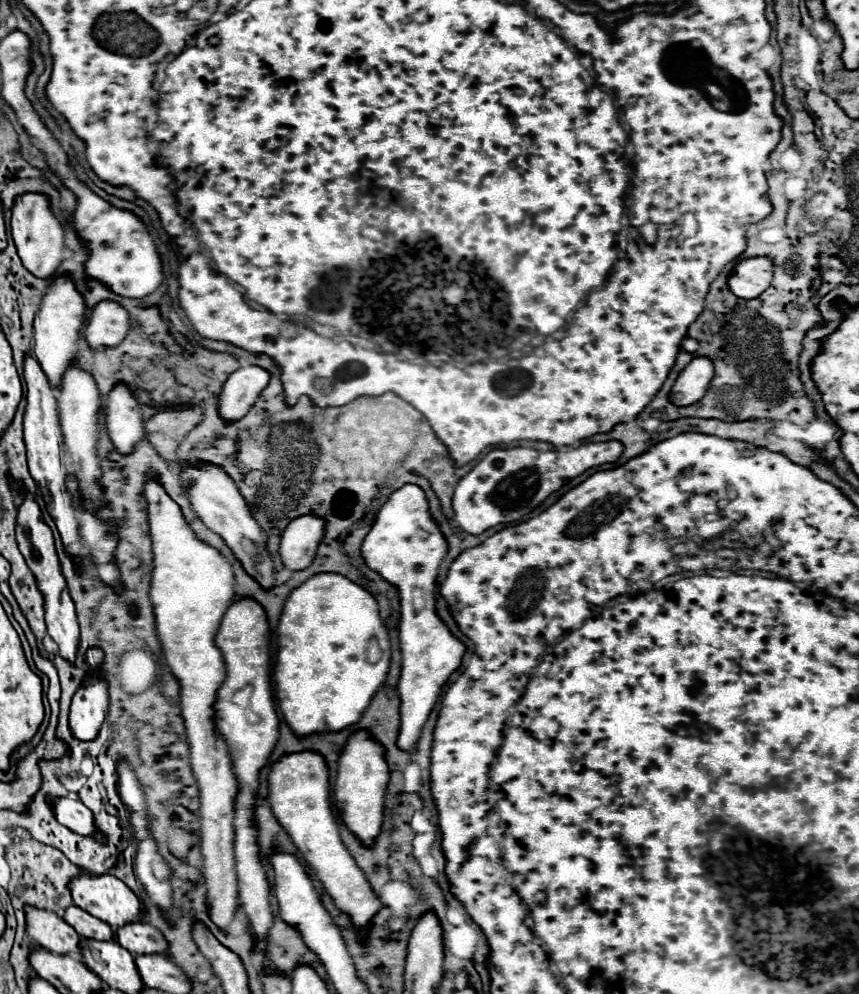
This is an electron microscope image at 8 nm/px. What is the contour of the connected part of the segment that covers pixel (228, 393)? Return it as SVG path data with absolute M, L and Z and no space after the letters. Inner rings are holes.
M240 367L238 371L234 371L220 393L220 417L224 417L224 421L238 421L240 417L244 417L244 413L250 411L268 381L270 375L262 367Z

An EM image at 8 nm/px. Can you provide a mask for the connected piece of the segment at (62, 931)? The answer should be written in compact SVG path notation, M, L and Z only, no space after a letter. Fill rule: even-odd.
M24 905L26 935L56 955L80 953L78 933L54 911Z

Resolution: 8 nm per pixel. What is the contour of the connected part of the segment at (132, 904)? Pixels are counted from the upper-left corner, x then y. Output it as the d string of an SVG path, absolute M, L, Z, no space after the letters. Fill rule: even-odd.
M80 873L76 875L70 883L68 883L68 889L72 893L72 899L74 903L88 911L90 915L106 921L112 929L120 927L120 925L126 925L128 921L140 921L144 917L144 907L142 907L142 901L116 877L104 873L104 875L90 875L90 873Z

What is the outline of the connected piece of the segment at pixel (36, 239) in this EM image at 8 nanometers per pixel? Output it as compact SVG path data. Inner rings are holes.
M24 193L16 199L12 213L12 239L22 265L38 279L52 279L64 261L64 229L48 207L48 197L40 193Z

